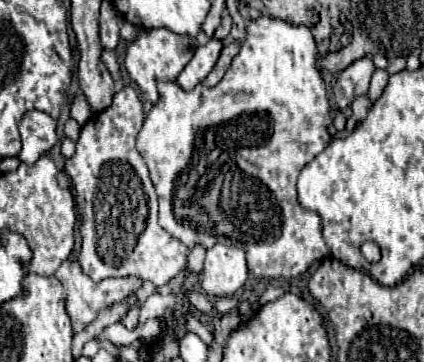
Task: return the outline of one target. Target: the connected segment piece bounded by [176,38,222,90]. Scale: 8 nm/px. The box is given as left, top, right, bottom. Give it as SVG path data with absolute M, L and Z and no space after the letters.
M214 38L208 44L200 46L194 52L194 58L188 62L188 66L180 72L176 80L178 86L182 86L182 90L192 90L196 84L200 84L206 78L206 74L212 70L212 66L216 64L220 50L222 50L222 42Z

